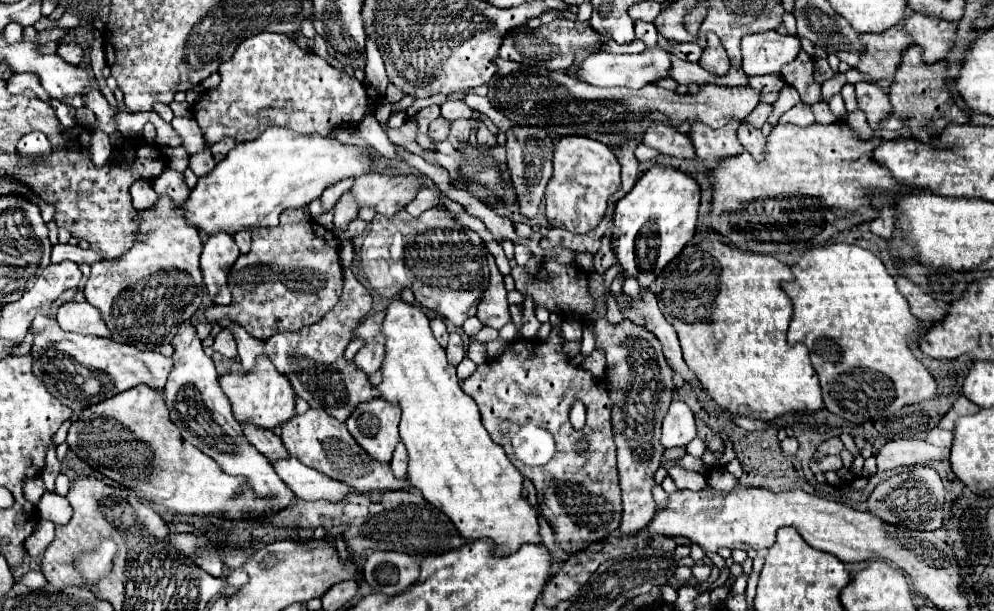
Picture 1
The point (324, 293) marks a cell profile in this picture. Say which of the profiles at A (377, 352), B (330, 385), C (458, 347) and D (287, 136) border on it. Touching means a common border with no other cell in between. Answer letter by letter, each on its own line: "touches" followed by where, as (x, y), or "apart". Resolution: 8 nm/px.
A: apart
B: touches (322, 316)
C: apart
D: touches (279, 218)

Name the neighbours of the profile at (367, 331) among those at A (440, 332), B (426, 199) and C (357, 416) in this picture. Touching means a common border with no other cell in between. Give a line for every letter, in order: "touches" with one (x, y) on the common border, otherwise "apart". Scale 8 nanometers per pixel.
A: apart
B: apart
C: apart

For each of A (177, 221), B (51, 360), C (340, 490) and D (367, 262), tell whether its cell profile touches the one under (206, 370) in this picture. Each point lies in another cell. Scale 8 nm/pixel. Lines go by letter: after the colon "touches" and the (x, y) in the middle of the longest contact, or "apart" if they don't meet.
A: touches (177, 329)
B: touches (169, 374)
C: touches (282, 480)
D: apart

